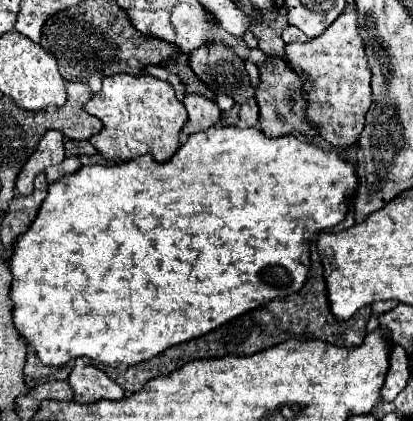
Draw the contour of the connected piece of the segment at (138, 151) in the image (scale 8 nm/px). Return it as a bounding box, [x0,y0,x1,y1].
[83,75,187,163]

